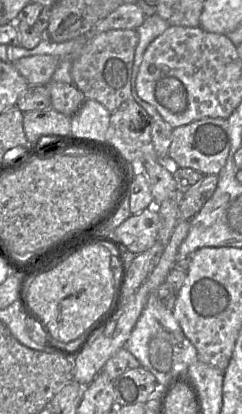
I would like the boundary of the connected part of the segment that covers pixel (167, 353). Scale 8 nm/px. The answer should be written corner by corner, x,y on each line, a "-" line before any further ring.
156,293
149,295
146,305
133,328
125,347
156,378
159,392
164,392
176,381
186,378
187,370
197,359
197,351
185,336
173,313

